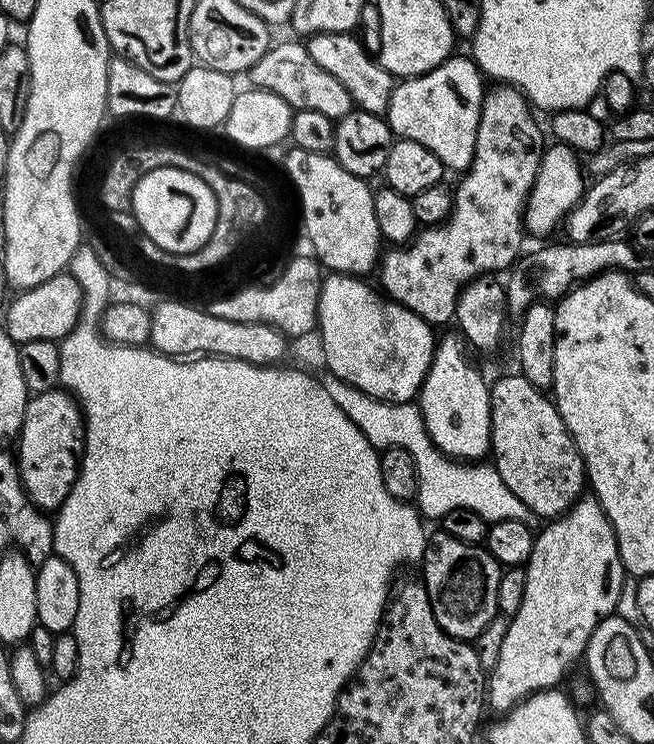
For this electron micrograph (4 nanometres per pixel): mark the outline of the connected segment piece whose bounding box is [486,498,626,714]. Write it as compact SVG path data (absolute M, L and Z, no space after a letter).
M581 498L569 512L545 524L536 532L534 550L526 565L526 594L522 606L518 606L516 615L503 629L502 650L486 680L486 704L491 711L493 708L500 712L496 714L506 714L527 696L545 692L561 683L559 680L583 657L590 634L617 611L616 603L626 581L614 526L596 499Z

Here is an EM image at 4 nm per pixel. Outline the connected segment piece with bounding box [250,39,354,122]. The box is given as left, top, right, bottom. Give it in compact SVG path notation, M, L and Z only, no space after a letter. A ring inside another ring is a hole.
M288 40L285 44L273 43L262 54L262 58L250 69L253 88L278 94L278 98L282 98L282 102L286 102L293 110L318 110L318 114L326 114L326 118L333 122L342 119L354 108L350 90L346 90L346 86L342 86L334 74L322 70L322 66L310 58L307 43L296 40Z

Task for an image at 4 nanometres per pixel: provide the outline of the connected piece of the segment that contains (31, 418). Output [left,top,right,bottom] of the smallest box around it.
[14,386,84,512]

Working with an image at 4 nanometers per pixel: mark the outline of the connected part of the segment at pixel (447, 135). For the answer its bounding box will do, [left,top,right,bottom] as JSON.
[386,58,486,170]

